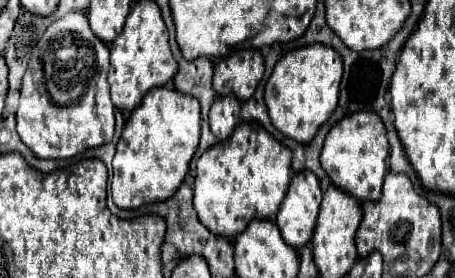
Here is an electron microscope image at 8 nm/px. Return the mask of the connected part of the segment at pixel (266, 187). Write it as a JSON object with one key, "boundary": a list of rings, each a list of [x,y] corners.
{"boundary":[[[240,123],[232,137],[224,143],[216,143],[198,159],[196,183],[194,183],[194,209],[202,225],[220,237],[236,239],[252,219],[272,219],[290,185],[290,149],[276,141],[260,123]]]}

